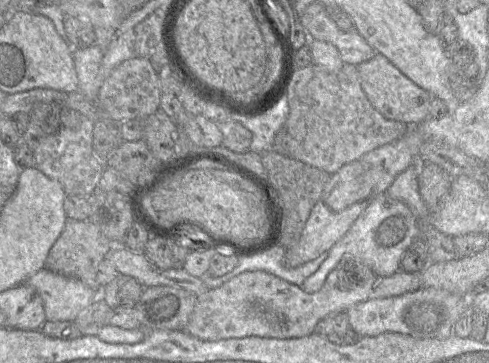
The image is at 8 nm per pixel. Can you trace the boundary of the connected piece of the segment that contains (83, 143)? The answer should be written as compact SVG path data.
M84 119L79 128L60 128L56 133L45 135L34 150L34 167L57 181L66 195L89 197L98 188L105 163L98 157L93 148L94 124L95 119Z

